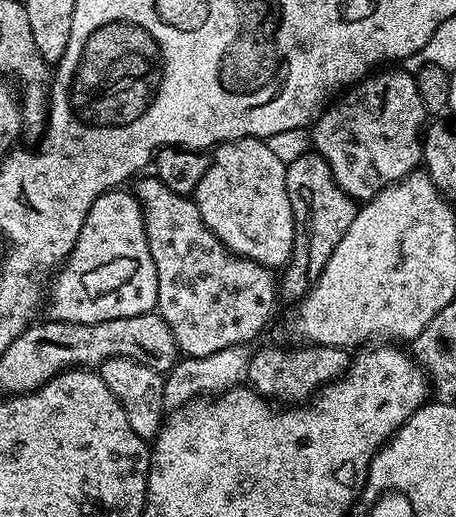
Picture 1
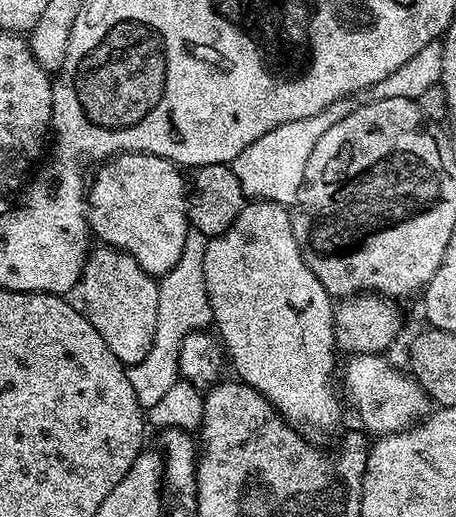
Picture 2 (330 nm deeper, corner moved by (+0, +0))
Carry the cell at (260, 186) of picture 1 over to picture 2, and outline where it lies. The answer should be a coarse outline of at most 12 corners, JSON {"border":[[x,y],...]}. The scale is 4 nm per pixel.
{"border":[[249,199],[205,254],[243,383],[334,431],[334,300],[289,209]]}

